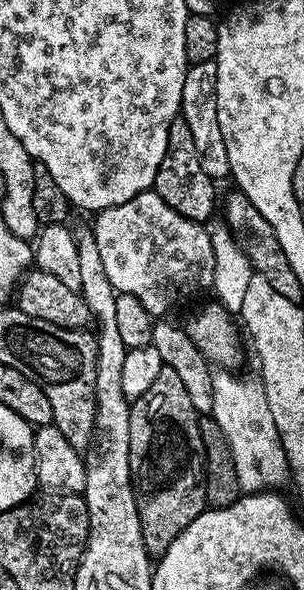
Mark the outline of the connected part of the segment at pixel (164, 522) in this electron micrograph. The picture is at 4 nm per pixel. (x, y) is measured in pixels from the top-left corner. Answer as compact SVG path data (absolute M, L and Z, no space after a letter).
M165 364L162 367L162 371L158 371L158 379L154 379L154 383L150 383L150 388L141 397L137 397L131 402L130 475L132 476L132 487L136 495L138 519L142 527L142 543L146 547L149 558L159 559L168 550L170 543L174 543L174 539L178 539L178 535L182 531L186 531L186 527L190 527L190 523L194 523L194 519L198 519L198 515L203 513L208 505L208 496L206 495L206 487L204 486L204 448L202 447L202 435L200 434L200 418L201 414L197 413L194 403L190 403L190 395L186 391L185 385L182 384L182 379L169 365Z

